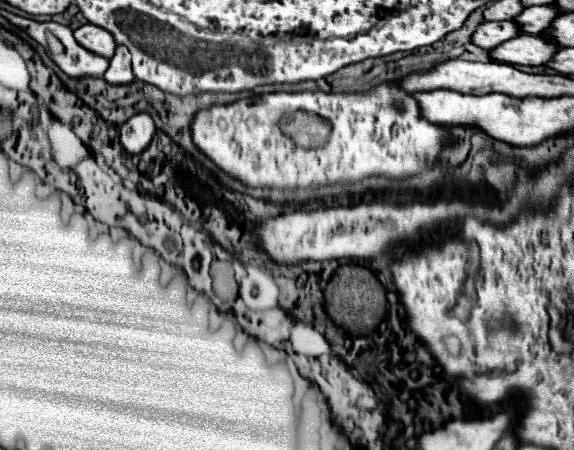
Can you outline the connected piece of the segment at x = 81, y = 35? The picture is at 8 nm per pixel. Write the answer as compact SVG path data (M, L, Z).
M88 22L80 28L76 28L74 38L78 40L78 44L82 44L86 50L90 50L94 54L100 54L100 56L106 56L106 58L114 56L116 42L114 42L112 34L106 32L104 28L98 28L96 24Z

